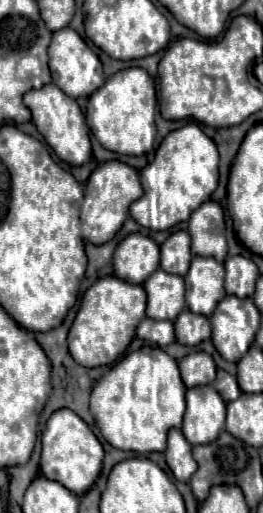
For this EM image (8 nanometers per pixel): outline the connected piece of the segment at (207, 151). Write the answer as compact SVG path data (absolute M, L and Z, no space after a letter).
M186 123L184 127L170 131L162 139L160 147L156 150L154 161L148 163L144 169L140 169L140 183L144 185L144 195L130 205L130 216L146 229L166 231L182 221L188 221L190 213L194 209L198 209L204 201L210 199L212 191L218 185L218 149L216 149L214 141L210 137L206 137L196 123Z

